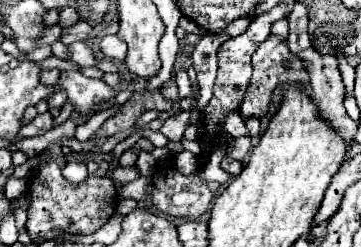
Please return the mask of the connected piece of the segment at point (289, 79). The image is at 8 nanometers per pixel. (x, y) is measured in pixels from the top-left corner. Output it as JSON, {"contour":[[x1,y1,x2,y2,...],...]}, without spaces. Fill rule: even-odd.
{"contour":[[270,35,252,55,252,79,250,79,250,85,246,89,246,97,244,97,244,103,240,107,240,115,244,119,264,117,268,111,268,105,270,105,270,97,272,97,276,87,286,87,286,85,294,85,294,83,306,85,308,79,310,77,304,69,304,63,298,57,294,57,294,53,290,53,284,37]]}

